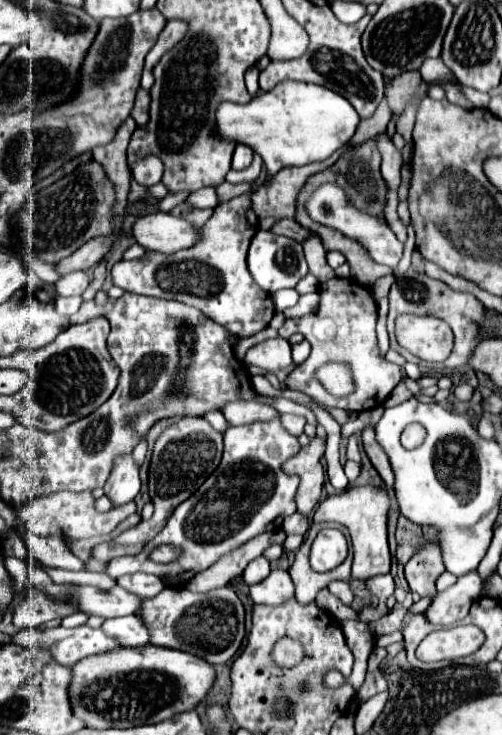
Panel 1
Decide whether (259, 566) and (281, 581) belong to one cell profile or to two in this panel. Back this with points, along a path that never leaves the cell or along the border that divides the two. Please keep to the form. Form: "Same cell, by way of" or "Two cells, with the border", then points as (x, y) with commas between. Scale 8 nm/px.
Two cells, with the border (250, 587), (252, 585), (258, 584), (259, 582), (261, 582), (261, 580), (264, 580), (270, 574), (270, 569), (272, 569), (273, 565)

